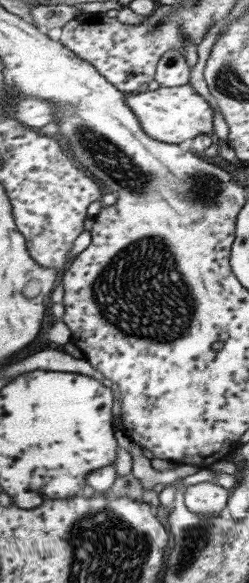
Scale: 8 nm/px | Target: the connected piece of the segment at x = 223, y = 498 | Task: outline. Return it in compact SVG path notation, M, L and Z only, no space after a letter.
M210 481L186 486L183 493L184 507L206 516L224 512L227 499L228 491Z

